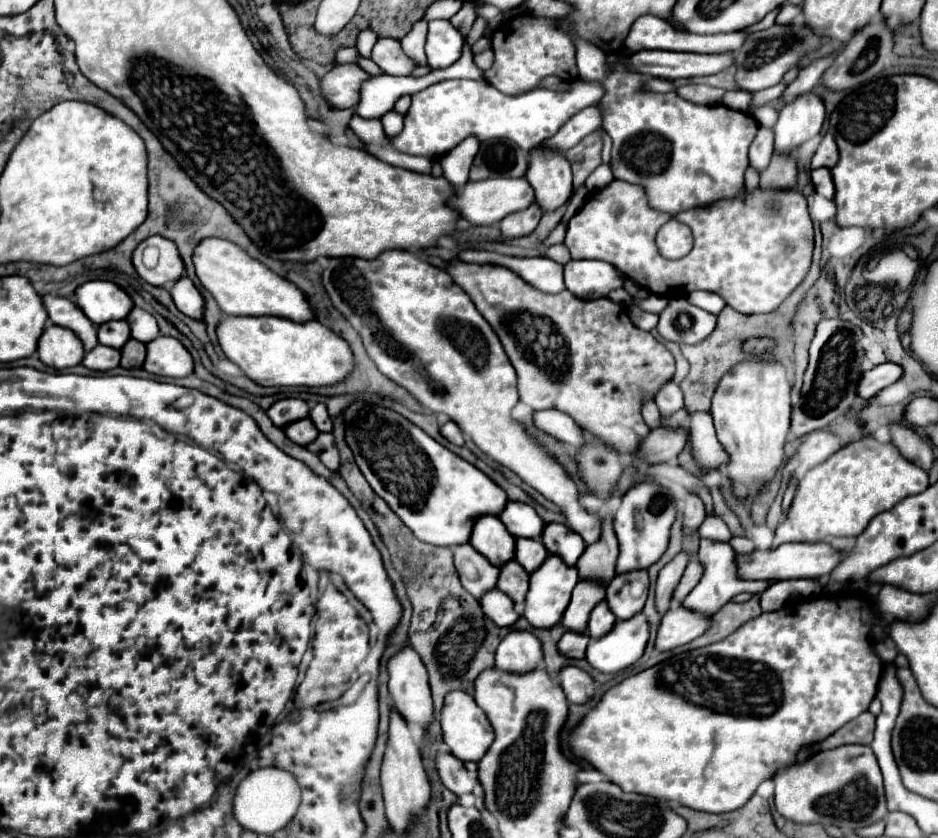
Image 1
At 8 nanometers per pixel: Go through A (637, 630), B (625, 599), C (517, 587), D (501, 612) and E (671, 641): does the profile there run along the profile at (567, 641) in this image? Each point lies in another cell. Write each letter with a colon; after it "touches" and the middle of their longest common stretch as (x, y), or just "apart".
A: touches (586, 648)
B: apart
C: apart
D: apart
E: apart

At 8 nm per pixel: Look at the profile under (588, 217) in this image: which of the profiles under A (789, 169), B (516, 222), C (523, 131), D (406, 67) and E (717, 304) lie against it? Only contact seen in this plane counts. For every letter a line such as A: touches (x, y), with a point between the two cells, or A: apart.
A: touches (776, 189)
B: apart
C: apart
D: apart
E: touches (709, 291)

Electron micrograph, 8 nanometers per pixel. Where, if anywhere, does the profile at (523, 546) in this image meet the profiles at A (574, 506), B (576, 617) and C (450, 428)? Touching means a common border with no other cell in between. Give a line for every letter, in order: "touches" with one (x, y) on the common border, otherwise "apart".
A: apart
B: apart
C: apart

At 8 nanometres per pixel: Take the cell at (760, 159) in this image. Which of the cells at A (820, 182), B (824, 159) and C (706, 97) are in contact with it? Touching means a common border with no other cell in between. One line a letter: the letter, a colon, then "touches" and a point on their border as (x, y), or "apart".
A: apart
B: apart
C: apart

